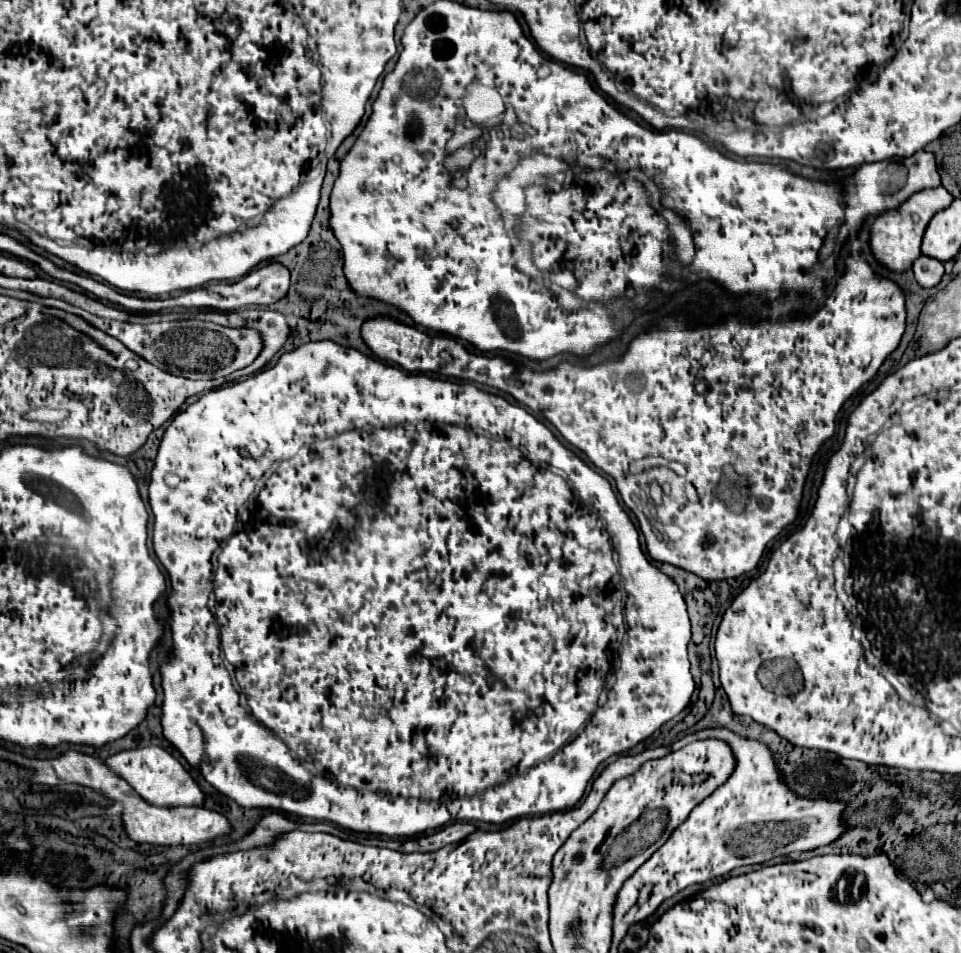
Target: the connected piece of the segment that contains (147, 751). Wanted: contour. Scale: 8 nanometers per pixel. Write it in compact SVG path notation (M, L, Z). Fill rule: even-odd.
M148 746L136 750L124 750L104 760L106 766L126 780L146 802L154 806L202 806L204 792L198 782L184 770L184 766L164 748Z

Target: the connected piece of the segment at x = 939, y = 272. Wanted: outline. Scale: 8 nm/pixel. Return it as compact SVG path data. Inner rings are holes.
M920 256L914 266L914 278L922 288L934 288L940 284L942 276L944 276L944 264L936 262L936 258L928 258L928 256Z

